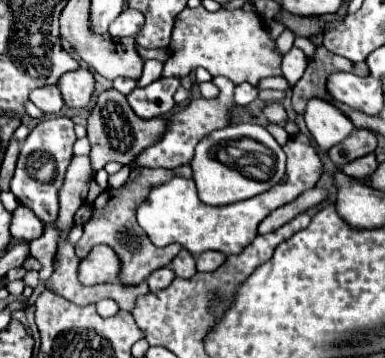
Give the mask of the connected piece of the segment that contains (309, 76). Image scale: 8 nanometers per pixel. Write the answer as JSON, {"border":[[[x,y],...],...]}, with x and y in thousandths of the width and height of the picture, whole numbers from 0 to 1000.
{"border":[[[829,128],[818,156],[803,162],[803,184],[787,207],[787,218],[761,240],[761,268],[756,268],[756,291],[761,307],[771,318],[792,313],[792,296],[808,274],[834,274],[849,279],[849,212],[870,196],[896,196],[896,201],[917,201],[917,207],[953,207],[953,179],[948,173],[912,173],[881,151],[860,151],[844,128]]]}

